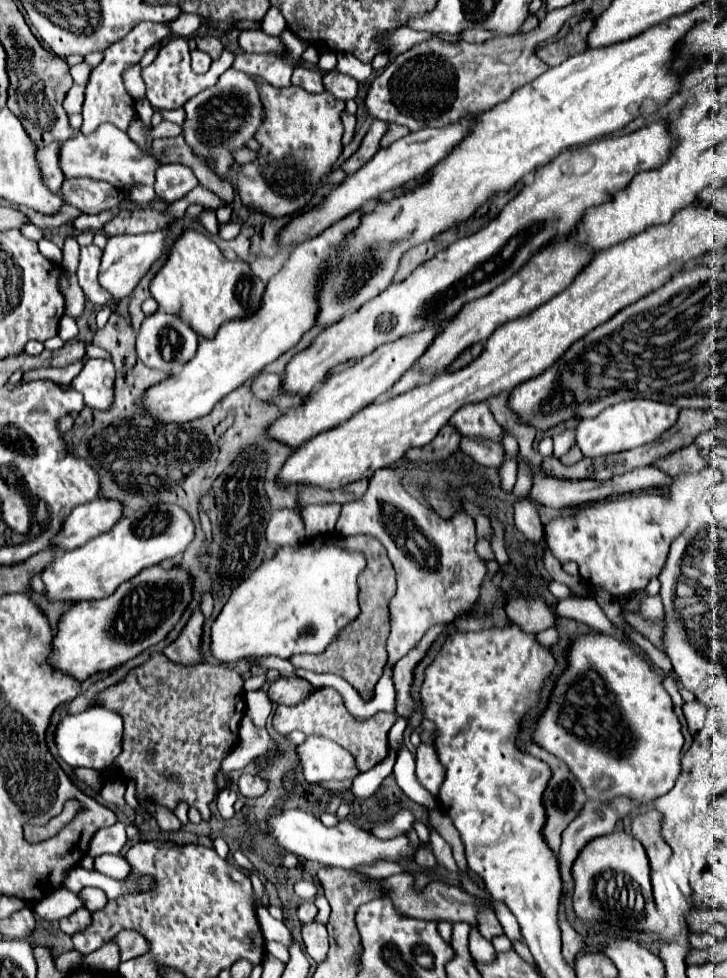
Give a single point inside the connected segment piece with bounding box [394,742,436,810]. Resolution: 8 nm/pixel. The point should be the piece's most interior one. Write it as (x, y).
(404, 769)

